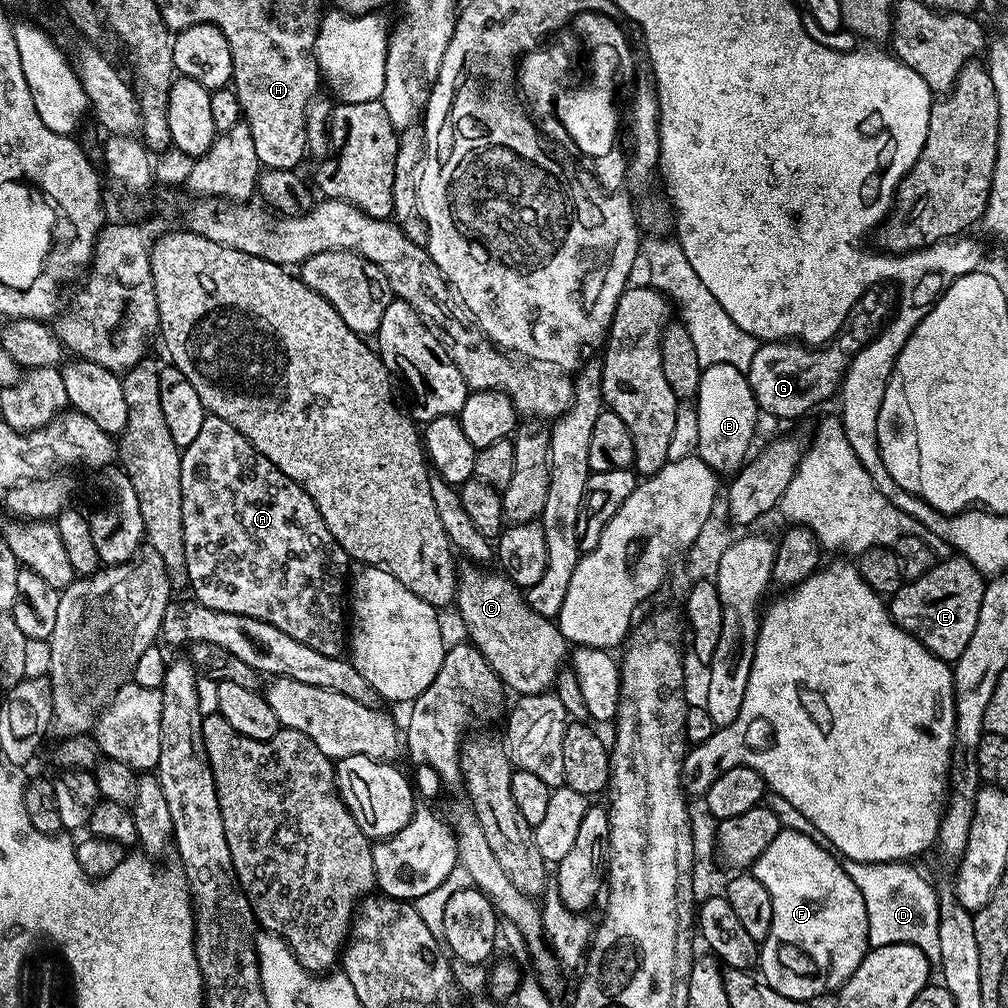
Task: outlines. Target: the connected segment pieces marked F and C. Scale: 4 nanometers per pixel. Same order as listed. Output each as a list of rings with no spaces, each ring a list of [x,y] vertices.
[[[782,830],[756,860],[754,874],[766,886],[774,906],[770,934],[759,945],[759,975],[778,994],[812,1002],[815,996],[835,993],[843,986],[858,970],[870,945],[866,904],[858,886],[843,863],[806,833]]]
[[[499,571],[493,572],[468,572],[463,573],[458,584],[458,605],[460,616],[468,623],[468,632],[471,643],[486,658],[486,662],[498,674],[504,683],[505,689],[516,691],[520,696],[529,696],[539,692],[549,691],[556,683],[556,676],[560,673],[562,665],[569,659],[570,645],[560,633],[559,623],[547,620],[540,612],[535,612],[524,601],[525,593],[516,587],[514,581]]]

